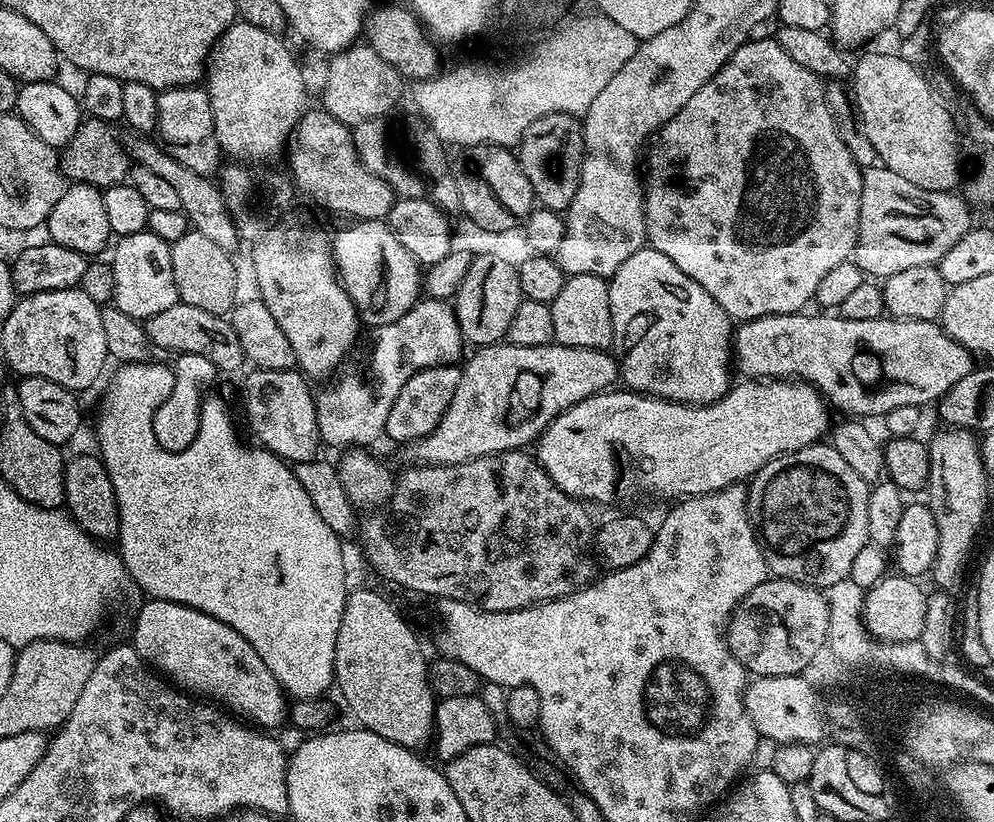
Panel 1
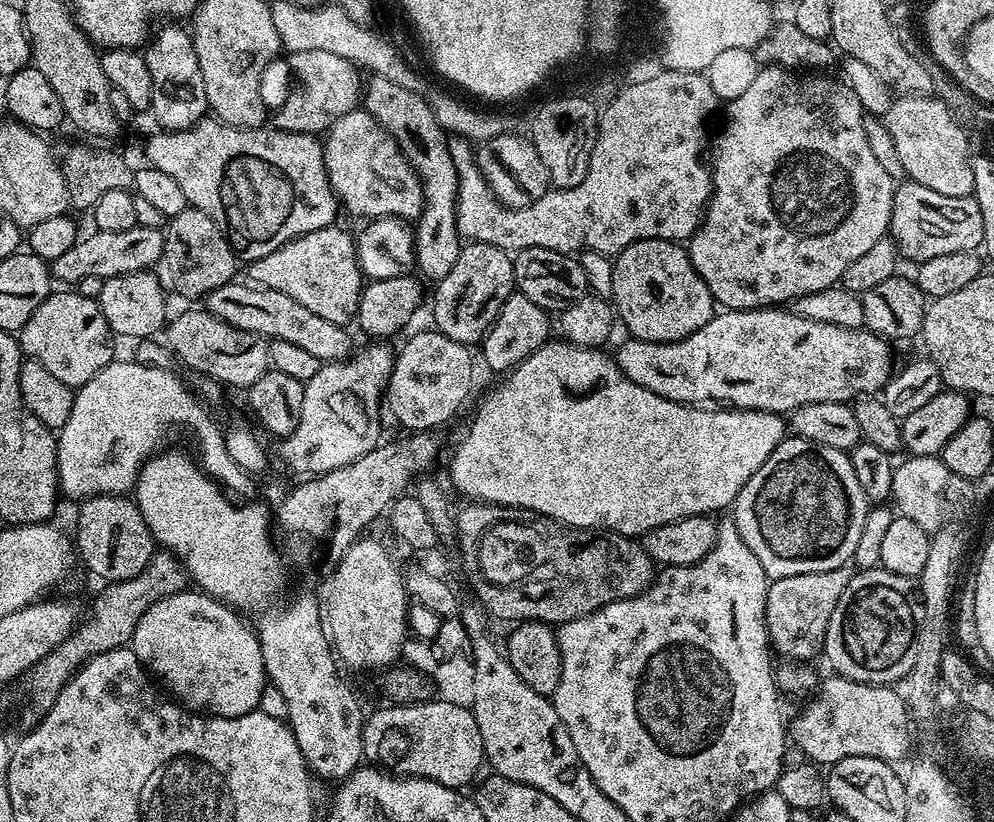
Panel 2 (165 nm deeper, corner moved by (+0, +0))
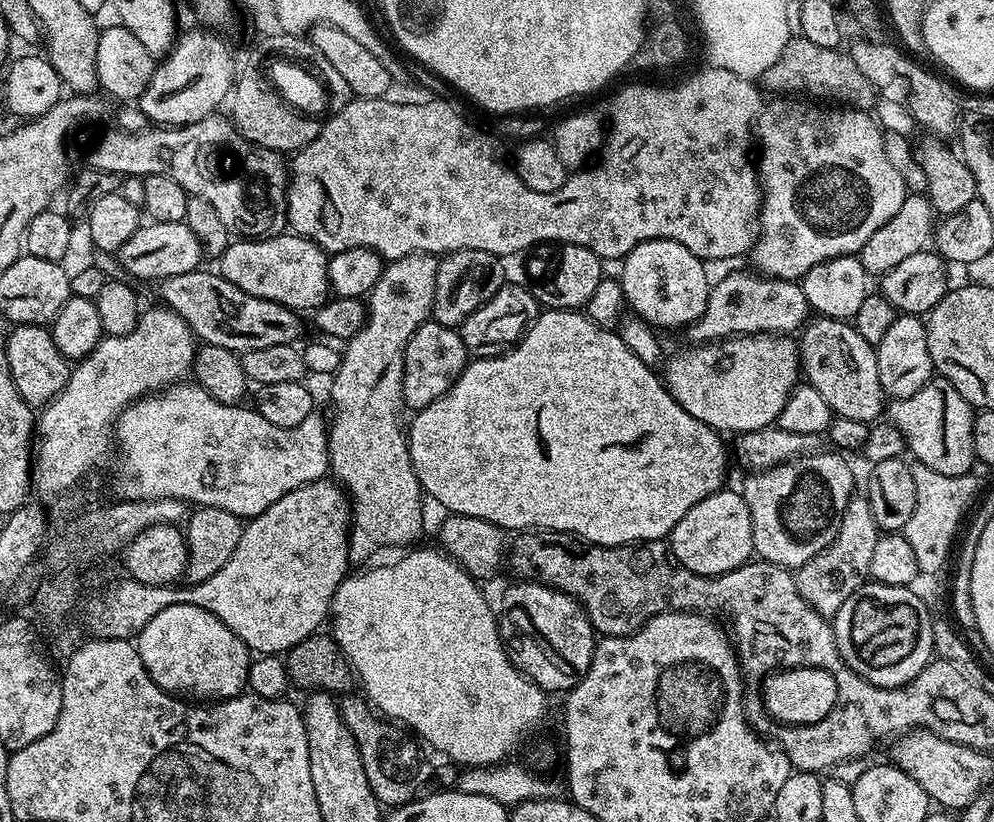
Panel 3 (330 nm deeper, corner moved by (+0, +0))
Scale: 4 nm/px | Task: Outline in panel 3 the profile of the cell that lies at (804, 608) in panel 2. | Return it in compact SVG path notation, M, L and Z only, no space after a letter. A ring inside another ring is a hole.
M853 495L844 512L836 540L830 542L822 554L810 558L810 562L803 564L795 573L796 585L802 598L818 615L825 618L835 616L842 602L846 602L846 598L850 598L850 594L857 592L869 579L870 558L874 555L874 546L878 546L881 534L867 495Z

